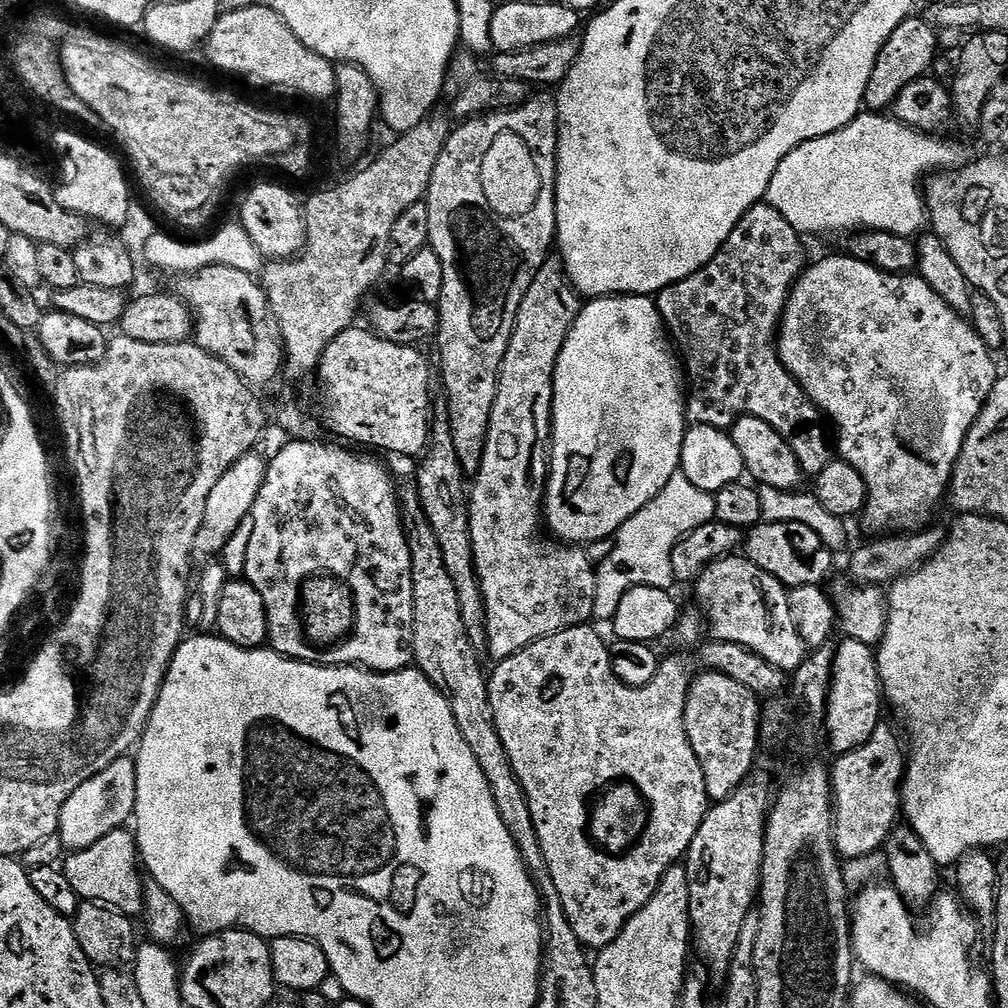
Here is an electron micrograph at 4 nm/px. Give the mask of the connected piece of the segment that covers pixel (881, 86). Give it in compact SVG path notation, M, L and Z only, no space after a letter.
M909 18L903 20L890 34L886 46L878 54L874 62L874 70L870 74L870 82L866 86L864 95L864 108L868 110L888 110L896 103L896 96L910 86L910 82L920 79L929 71L928 67L932 64L932 59L936 56L936 44L938 37L936 31L930 27L927 19Z

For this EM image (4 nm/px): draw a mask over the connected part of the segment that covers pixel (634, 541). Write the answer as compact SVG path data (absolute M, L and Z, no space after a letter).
M678 471L670 482L638 514L634 514L616 531L611 541L608 557L596 568L596 589L594 590L594 617L597 621L611 621L618 610L622 596L632 587L658 587L671 589L672 551L686 534L698 526L708 524L715 517L715 495L698 490L690 478Z

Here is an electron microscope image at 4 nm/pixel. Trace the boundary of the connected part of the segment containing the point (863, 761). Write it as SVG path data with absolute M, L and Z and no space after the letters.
M881 722L880 725L874 730L874 734L870 738L870 742L863 744L859 750L850 750L846 754L841 756L836 756L834 762L836 765L831 765L830 768L830 783L832 785L832 806L834 809L834 819L832 822L832 838L836 845L836 851L845 861L857 860L863 856L871 856L873 854L879 853L883 849L884 844L888 840L889 836L892 835L894 829L897 827L896 816L901 815L902 805L900 802L900 789L904 782L904 769L906 767L906 748L900 745L900 740L896 737L896 732L894 729L888 725L888 722Z

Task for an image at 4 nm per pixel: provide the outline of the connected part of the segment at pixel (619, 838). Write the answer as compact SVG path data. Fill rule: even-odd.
M592 626L568 628L564 632L555 632L541 640L526 646L518 654L499 661L496 669L487 677L488 697L494 710L494 722L506 746L506 754L510 758L510 766L514 766L514 774L522 786L528 799L530 814L534 818L534 830L538 830L540 853L544 855L544 868L552 879L552 888L556 891L555 899L564 912L566 922L570 922L570 930L580 939L580 943L588 950L605 948L646 906L660 880L671 868L677 867L687 857L690 842L694 842L694 834L698 834L698 826L702 826L702 818L706 818L710 801L706 794L706 778L702 774L702 766L690 746L684 733L684 707L688 697L688 688L694 679L694 672L680 656L661 659L660 668L654 678L641 688L628 688L614 674L610 666L609 645L592 629Z

